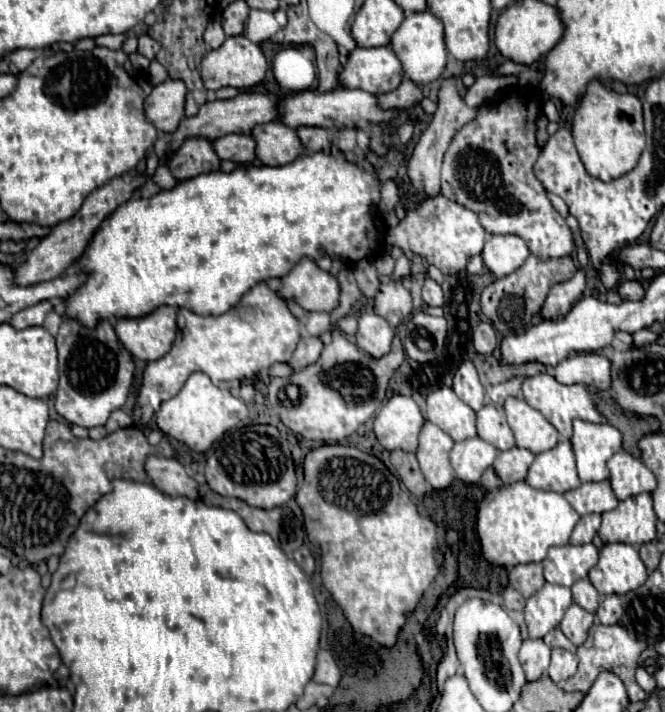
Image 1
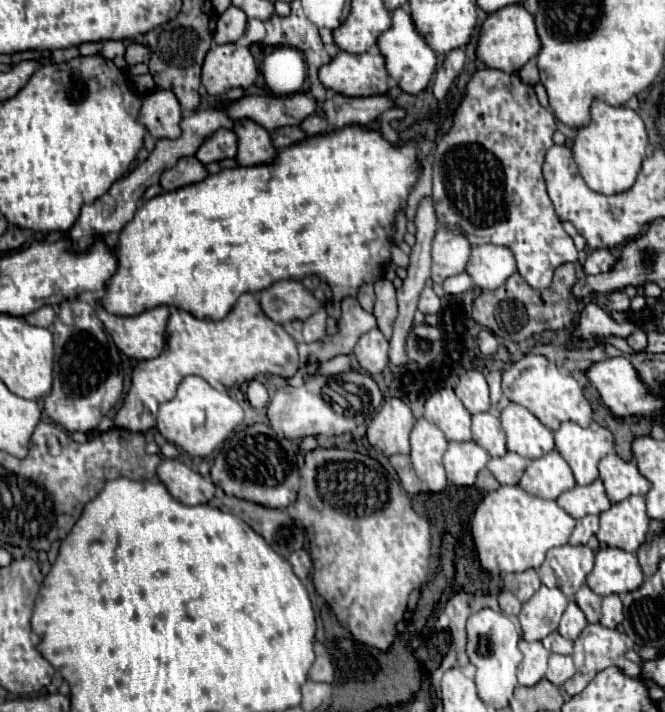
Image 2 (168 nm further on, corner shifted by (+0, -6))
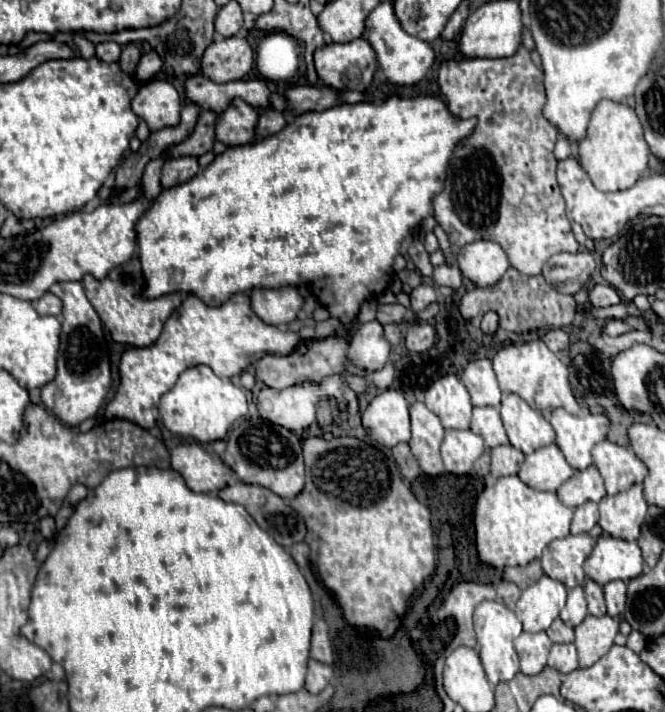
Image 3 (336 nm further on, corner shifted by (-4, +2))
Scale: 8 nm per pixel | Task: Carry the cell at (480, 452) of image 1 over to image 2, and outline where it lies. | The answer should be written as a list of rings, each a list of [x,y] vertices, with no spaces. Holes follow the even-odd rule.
[[[474,441],[450,443],[444,453],[444,469],[454,485],[474,485],[480,469],[486,467],[490,455]]]

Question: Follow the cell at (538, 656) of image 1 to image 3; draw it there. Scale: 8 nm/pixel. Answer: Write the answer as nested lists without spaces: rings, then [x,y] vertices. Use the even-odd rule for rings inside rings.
[[[540,631],[540,633],[522,633],[514,641],[514,649],[520,659],[520,671],[526,675],[538,675],[548,661],[548,651],[552,647],[550,637]]]

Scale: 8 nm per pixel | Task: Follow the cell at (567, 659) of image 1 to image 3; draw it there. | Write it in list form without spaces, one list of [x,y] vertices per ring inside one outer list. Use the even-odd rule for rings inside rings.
[[[556,643],[550,649],[548,657],[548,667],[558,669],[560,673],[570,673],[578,667],[578,657],[576,657],[576,647],[572,643]]]

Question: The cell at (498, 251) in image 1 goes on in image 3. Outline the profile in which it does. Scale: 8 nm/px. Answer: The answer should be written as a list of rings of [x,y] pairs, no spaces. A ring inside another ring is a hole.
[[[474,241],[458,249],[456,263],[464,277],[478,287],[498,283],[504,271],[510,267],[504,249],[492,241]]]

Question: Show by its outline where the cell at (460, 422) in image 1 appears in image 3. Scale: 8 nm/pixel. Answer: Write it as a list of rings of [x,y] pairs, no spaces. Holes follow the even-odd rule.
[[[456,375],[440,377],[426,391],[426,407],[436,413],[444,429],[468,429],[472,403],[464,383]]]

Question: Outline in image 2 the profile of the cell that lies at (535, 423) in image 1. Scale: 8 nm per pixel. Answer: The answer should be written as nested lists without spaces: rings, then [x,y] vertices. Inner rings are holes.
[[[510,403],[502,409],[502,429],[506,431],[508,451],[522,457],[538,459],[550,451],[556,451],[556,431],[544,427],[536,415],[518,403]]]

